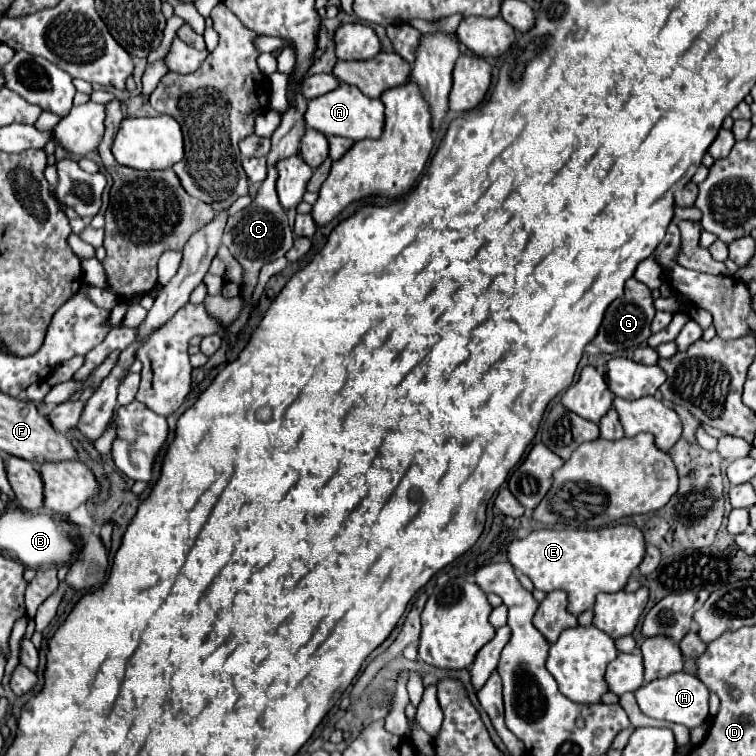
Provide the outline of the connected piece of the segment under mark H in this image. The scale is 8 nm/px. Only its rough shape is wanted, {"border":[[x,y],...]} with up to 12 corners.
{"border":[[685,671],[635,691],[647,717],[687,729],[709,715],[709,689]]}

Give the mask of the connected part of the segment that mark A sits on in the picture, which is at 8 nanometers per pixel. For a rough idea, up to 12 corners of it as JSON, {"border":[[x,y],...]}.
{"border":[[355,85],[307,103],[305,125],[353,141],[379,137],[383,103]]}

